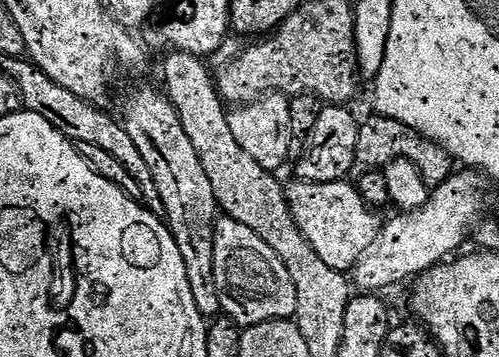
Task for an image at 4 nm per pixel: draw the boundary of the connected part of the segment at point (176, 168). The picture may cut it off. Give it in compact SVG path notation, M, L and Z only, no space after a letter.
M159 87L136 88L124 100L122 123L131 141L138 146L143 161L154 174L158 194L165 206L168 229L172 231L174 242L178 242L182 262L186 262L186 278L190 278L194 303L205 318L219 317L220 295L218 282L214 282L214 234L218 207L210 179L203 170L189 135L183 129L179 112Z

